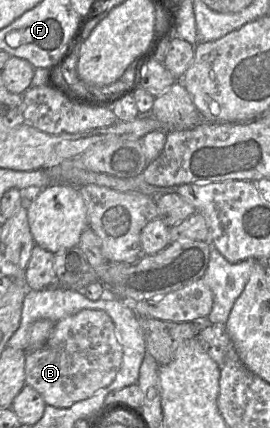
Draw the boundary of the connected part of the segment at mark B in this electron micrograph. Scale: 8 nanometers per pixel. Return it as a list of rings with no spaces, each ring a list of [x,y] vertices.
[[[83,309],[75,315],[56,322],[49,339],[42,347],[26,351],[25,381],[42,395],[47,405],[68,408],[110,385],[121,364],[122,347],[111,317],[103,310]]]

